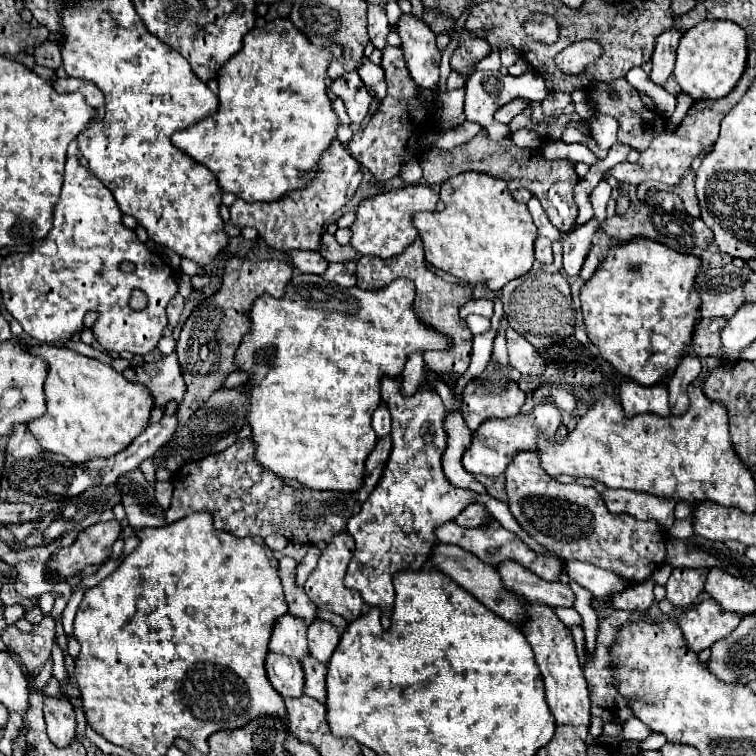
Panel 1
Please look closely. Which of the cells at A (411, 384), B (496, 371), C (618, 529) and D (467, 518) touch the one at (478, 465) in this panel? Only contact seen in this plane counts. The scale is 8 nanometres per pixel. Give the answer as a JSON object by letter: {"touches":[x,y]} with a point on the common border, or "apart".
{"A":"apart","B":{"touches":[495,417]},"C":{"touches":[516,456]},"D":"apart"}

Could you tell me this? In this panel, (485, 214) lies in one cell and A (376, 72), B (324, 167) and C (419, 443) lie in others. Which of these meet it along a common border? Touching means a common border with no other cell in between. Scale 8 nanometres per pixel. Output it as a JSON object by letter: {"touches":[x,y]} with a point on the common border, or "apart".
{"A":"apart","B":"apart","C":"apart"}

